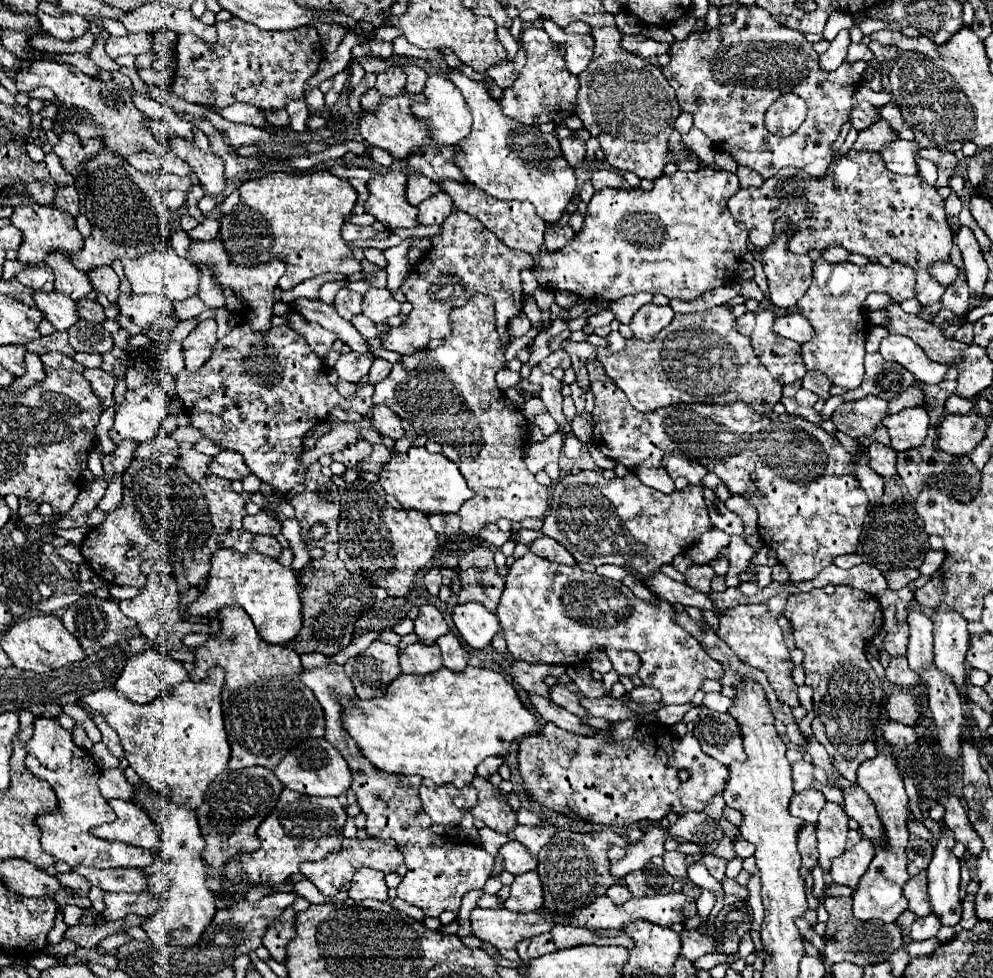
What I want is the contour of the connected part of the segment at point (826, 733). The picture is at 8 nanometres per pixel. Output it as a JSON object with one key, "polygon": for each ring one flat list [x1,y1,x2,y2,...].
{"polygon":[[835,586,833,594,825,594,823,590,811,590,807,594,789,596,783,616,791,622,795,644,805,654,803,658,803,670,807,676,805,682,813,688,813,712,815,712,813,734,829,752,831,762,835,770,839,772,839,776,855,778,857,768,865,760,871,760,877,756,875,726,881,714,883,690,881,690,881,682,877,674,873,672,871,664,865,658,865,646,883,626,881,606,871,594,863,590,857,590,851,586]]}

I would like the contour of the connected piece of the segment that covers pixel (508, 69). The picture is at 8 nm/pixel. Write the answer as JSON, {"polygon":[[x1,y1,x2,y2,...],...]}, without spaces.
{"polygon":[[505,62,505,64,501,64,501,66,495,66,495,68,491,68,489,72,487,72,493,80,495,80,495,84,499,86,499,88,509,88,515,80,517,80,517,74,515,74,515,66,509,66,509,62]]}

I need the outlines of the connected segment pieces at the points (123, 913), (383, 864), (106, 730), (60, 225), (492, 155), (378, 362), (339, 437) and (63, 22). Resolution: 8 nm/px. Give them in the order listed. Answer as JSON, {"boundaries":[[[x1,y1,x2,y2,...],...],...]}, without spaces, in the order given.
{"boundaries":[[[107,892,103,896,105,902,105,918,107,920,123,920,127,918,127,894,123,892]],[[343,838,341,850,327,856,327,860,321,862,303,862,299,872,317,886,317,890,323,896,335,896,339,892,339,886,349,884,351,876,359,870,359,868,373,868,373,870,381,870,381,872,395,872,399,866,403,864,403,856,399,854,397,846,393,842,385,844,381,840,375,838,367,838,367,840,359,840,359,838]],[[91,712,91,716,93,716,93,722,97,724,97,728,99,728,101,734,103,734,103,744,107,746,107,750,109,750,115,758,123,758,123,756,125,756,123,746,119,744,119,738,115,736,115,732,105,724,103,716,99,716,99,714,95,714,95,712]],[[19,204,13,208,13,216,9,220,15,228,19,228,23,232,23,244,19,244,17,258,27,262,27,264,43,262,45,254,51,250,63,250,67,256,71,256,75,250,83,248,83,236,79,234,79,230,75,226,75,218,63,210,53,208,53,206]],[[455,68,447,72,447,78,463,92,473,116,471,132,457,144,461,154,455,156,455,164,465,178,497,200,529,200,543,220,557,222,577,190,573,168,563,158,559,140,553,134,515,124,515,120,503,116,499,102,483,82,471,80]],[[375,358,373,366,371,366,371,372,369,372,369,382,377,384,379,380,385,380,385,378,387,378,387,374,391,372,391,368,393,368,393,364,391,364,391,362,381,360,381,358]],[[341,422,341,424,333,426,327,434,323,434,323,436,317,440,317,444,315,444,313,450,305,450,303,456,299,456,299,462,301,462,305,468,309,468,313,462,317,462,319,456,323,456,323,454,333,454,333,452,341,450,343,446,353,444,353,442,357,442,357,440,361,440,357,424]],[[37,12,37,18,41,26,59,40,73,40,73,38,83,36,89,30,89,22,79,14,65,12,61,16,49,16,43,12]]]}

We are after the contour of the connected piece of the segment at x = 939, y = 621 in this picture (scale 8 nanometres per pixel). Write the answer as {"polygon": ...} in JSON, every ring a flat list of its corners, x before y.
{"polygon":[[943,606,933,614,935,624,935,666,951,676,959,688,965,684,965,654,969,648,967,620,959,618,953,608]]}

